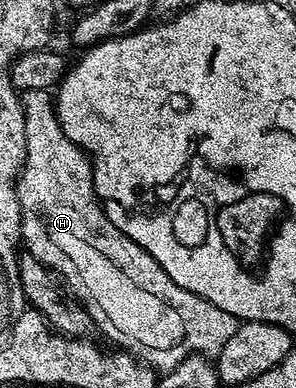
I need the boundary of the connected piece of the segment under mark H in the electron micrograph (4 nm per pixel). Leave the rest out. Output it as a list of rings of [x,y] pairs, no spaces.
[[[48,91],[23,92],[22,102],[24,105],[24,116],[26,117],[26,157],[24,159],[24,167],[20,170],[20,177],[16,180],[16,192],[18,193],[18,201],[20,202],[20,233],[27,254],[32,255],[38,262],[43,263],[45,267],[55,272],[66,284],[66,287],[66,282],[68,282],[69,288],[67,287],[67,290],[83,306],[88,308],[88,312],[92,314],[93,320],[99,326],[101,323],[106,330],[113,331],[112,339],[116,342],[113,344],[117,348],[136,356],[137,359],[147,363],[149,367],[155,369],[157,372],[173,371],[181,361],[189,359],[192,355],[202,355],[205,357],[219,355],[222,345],[226,345],[226,341],[230,341],[230,337],[234,337],[234,333],[240,327],[241,320],[235,319],[230,313],[226,313],[226,309],[218,309],[218,305],[210,305],[210,301],[206,301],[202,297],[198,297],[194,293],[182,289],[182,285],[175,283],[164,272],[162,265],[158,265],[158,261],[154,261],[154,257],[150,257],[150,253],[146,253],[146,249],[142,249],[137,243],[130,241],[130,237],[126,237],[126,233],[122,233],[108,220],[106,213],[100,208],[99,199],[96,197],[94,181],[92,180],[92,159],[87,151],[82,150],[78,145],[74,145],[74,141],[70,141],[70,137],[66,137],[66,133],[62,133],[62,125],[58,121],[56,108]]]

